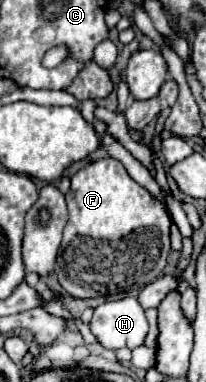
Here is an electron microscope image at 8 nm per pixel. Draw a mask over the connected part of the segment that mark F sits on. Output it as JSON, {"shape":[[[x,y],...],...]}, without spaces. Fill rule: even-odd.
{"shape":[[[101,158],[81,168],[71,178],[71,190],[65,198],[69,222],[63,232],[55,272],[69,296],[99,298],[141,290],[163,272],[171,252],[171,218],[163,202],[139,186],[119,160]],[[149,226],[157,226],[157,232],[135,232]],[[99,240],[111,242],[111,248],[99,248]]]}

